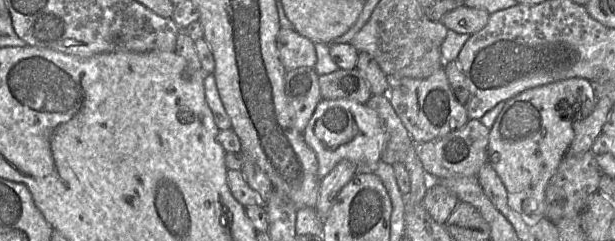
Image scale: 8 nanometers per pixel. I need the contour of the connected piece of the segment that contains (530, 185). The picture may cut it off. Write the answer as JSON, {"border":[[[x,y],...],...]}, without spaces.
{"border":[[[574,77],[525,90],[505,102],[490,128],[488,161],[507,190],[509,205],[528,224],[535,224],[545,217],[545,191],[574,139],[573,123],[577,112],[571,108],[578,105],[581,112],[585,103],[582,96],[589,99],[591,113],[596,106],[597,96],[595,85],[587,79]]]}

